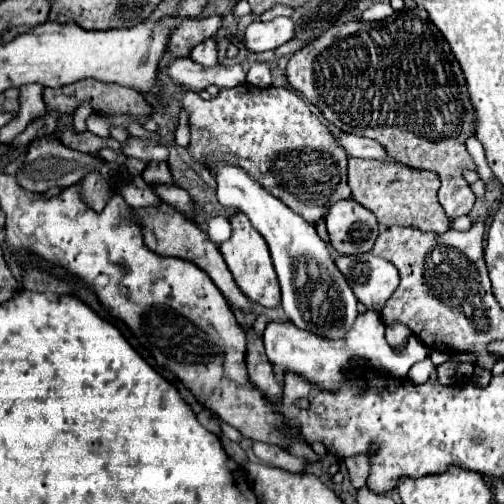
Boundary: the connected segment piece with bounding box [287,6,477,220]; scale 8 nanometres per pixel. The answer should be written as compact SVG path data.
M421 6L413 10L403 8L379 22L345 22L331 26L317 40L293 54L287 64L287 80L299 94L319 106L321 114L341 132L373 138L393 160L413 168L437 172L443 184L439 190L439 204L451 220L471 212L475 194L465 182L463 170L477 168L465 148L465 140L475 134L477 118L467 94L463 70L447 40Z

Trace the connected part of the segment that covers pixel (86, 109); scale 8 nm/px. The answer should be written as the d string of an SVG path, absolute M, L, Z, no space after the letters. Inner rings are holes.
M83 103L74 113L73 116L73 130L77 132L85 132L87 126L85 126L85 120L89 118L89 114L92 114L93 110L88 103Z

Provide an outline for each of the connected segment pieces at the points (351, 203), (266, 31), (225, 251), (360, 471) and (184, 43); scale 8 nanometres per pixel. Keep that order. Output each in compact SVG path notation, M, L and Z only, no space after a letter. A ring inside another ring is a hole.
M353 198L333 204L325 216L325 224L329 230L331 246L345 256L371 252L379 236L375 214L371 214Z
M273 18L269 22L261 22L261 20L253 20L249 24L249 28L245 30L245 38L243 38L243 46L247 48L247 52L265 52L265 50L275 50L281 44L289 42L295 34L295 24L285 18Z
M241 212L233 214L229 218L229 224L231 224L231 238L225 240L219 250L223 254L223 260L227 262L239 290L255 304L261 304L265 308L275 308L281 304L279 300L279 282L277 282L277 276L275 276L275 270L273 270L273 264L271 264L271 254L269 254L269 248L267 248L267 242L259 236L259 232L251 226L251 222L247 220L247 216L243 216Z
M363 454L351 456L351 458L345 458L345 466L347 466L347 472L349 472L351 484L355 488L365 486L365 480L369 476L369 458L363 456Z
M211 16L211 18L197 18L197 20L183 20L171 36L169 42L169 50L175 56L187 56L189 50L199 44L201 40L207 40L211 36L215 36L219 32L219 28L223 26L223 18L221 16Z

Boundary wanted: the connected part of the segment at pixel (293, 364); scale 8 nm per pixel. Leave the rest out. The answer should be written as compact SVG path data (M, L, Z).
M367 310L359 314L351 330L345 334L345 338L339 338L339 340L327 340L325 336L299 330L291 322L269 322L263 332L263 342L265 342L267 358L271 360L273 368L277 368L279 372L295 372L327 390L335 390L339 388L339 384L343 384L345 366L351 356L363 356L375 370L382 374L393 376L393 378L405 378L409 368L415 362L431 354L431 348L427 348L417 336L411 336L407 340L405 350L391 348L383 336L381 314L375 310Z

